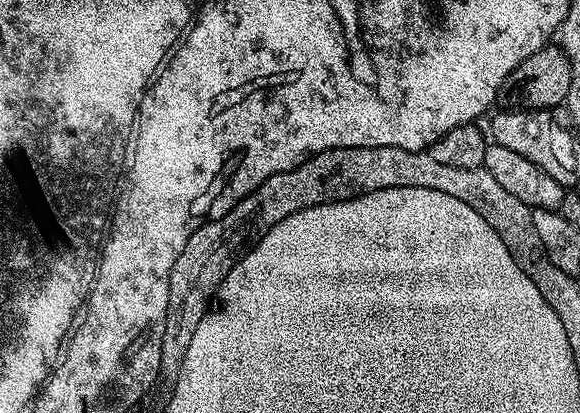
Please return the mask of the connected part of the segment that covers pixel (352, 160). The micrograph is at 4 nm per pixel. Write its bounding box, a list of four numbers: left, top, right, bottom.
[163,148,541,364]

